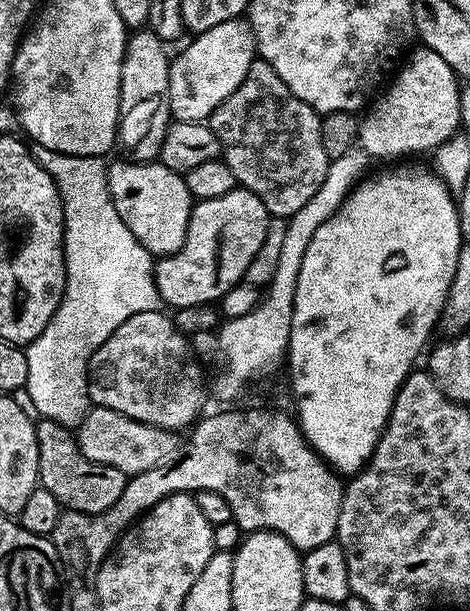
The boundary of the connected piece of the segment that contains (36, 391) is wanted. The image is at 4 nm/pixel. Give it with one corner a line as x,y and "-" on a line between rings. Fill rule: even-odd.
108,227
92,229
80,235
62,235
62,249
66,252
64,295
48,327
44,327
36,340
25,346
28,379
24,393
30,396
29,408
39,418
67,427
77,427
85,419
86,410
92,405
90,392
86,389
86,368
90,356
106,342
112,331
116,331
116,327
120,327
120,323
124,323
124,319
140,311
156,311
163,304
163,299
154,282
155,258
135,239
132,231
128,231
128,227

